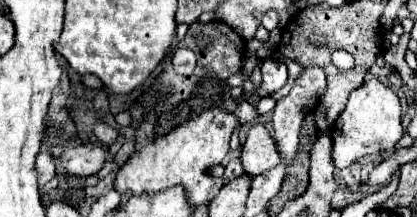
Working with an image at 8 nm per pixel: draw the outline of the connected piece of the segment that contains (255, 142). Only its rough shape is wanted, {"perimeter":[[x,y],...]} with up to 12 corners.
{"perimeter":[[252,126],[240,154],[244,172],[276,168],[280,154],[268,130]]}

